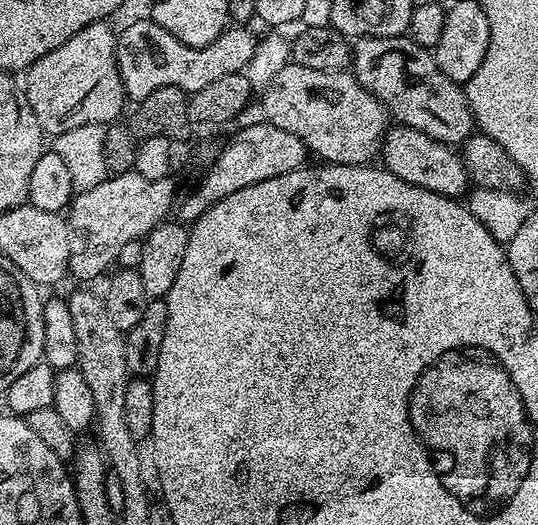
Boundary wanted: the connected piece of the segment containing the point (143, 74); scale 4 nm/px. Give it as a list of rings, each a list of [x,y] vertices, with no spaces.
[[[150,16],[138,18],[123,34],[116,38],[118,71],[122,77],[122,89],[127,99],[141,100],[156,92],[156,88],[180,88],[187,95],[220,80],[220,76],[241,74],[252,60],[256,45],[256,34],[246,28],[227,28],[212,44],[190,47],[182,43]]]

